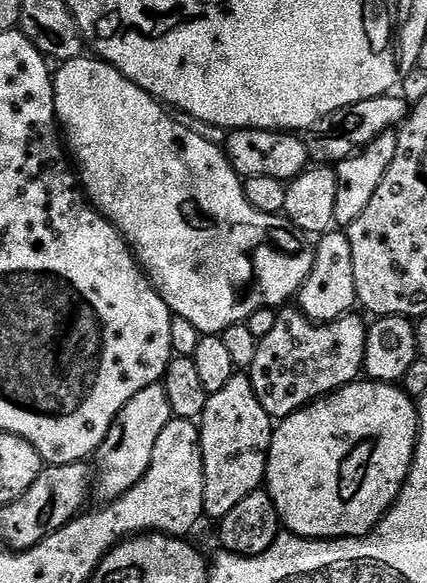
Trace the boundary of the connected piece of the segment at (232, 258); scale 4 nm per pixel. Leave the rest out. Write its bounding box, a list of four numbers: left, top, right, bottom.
[53,56,315,336]

